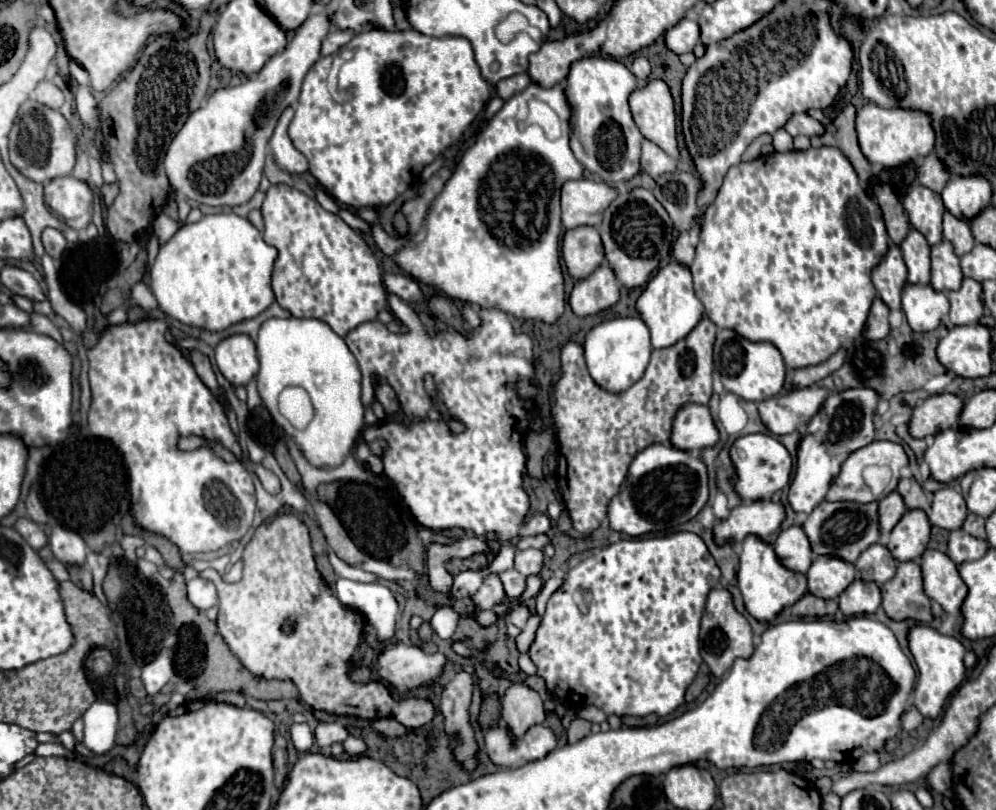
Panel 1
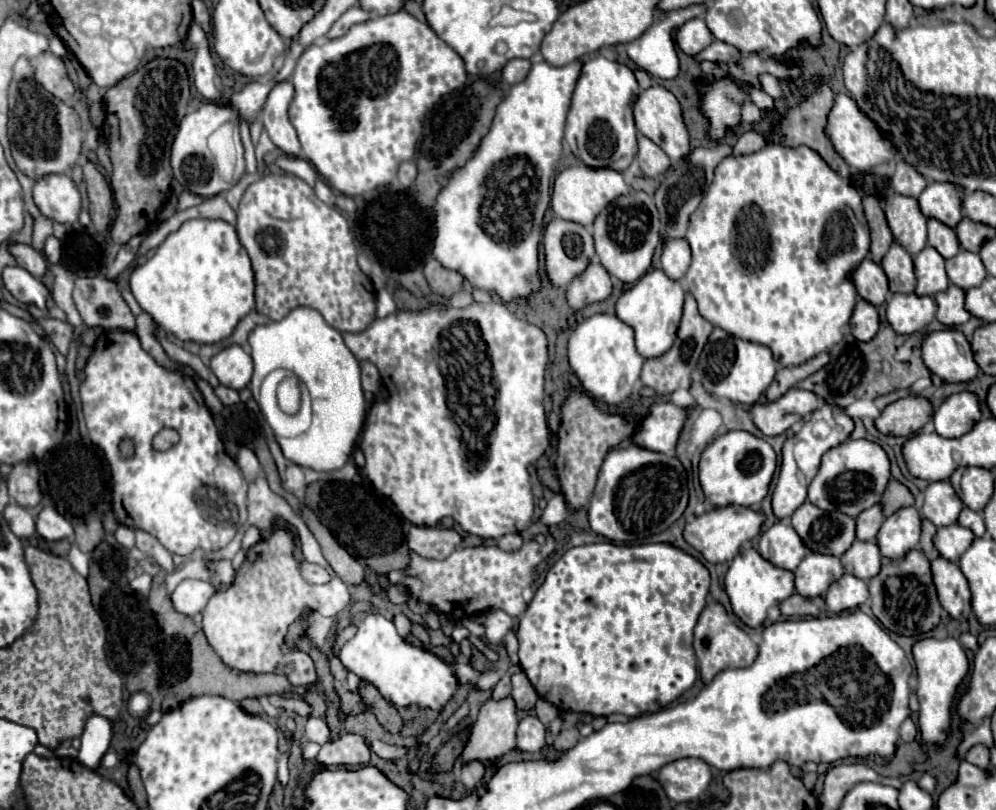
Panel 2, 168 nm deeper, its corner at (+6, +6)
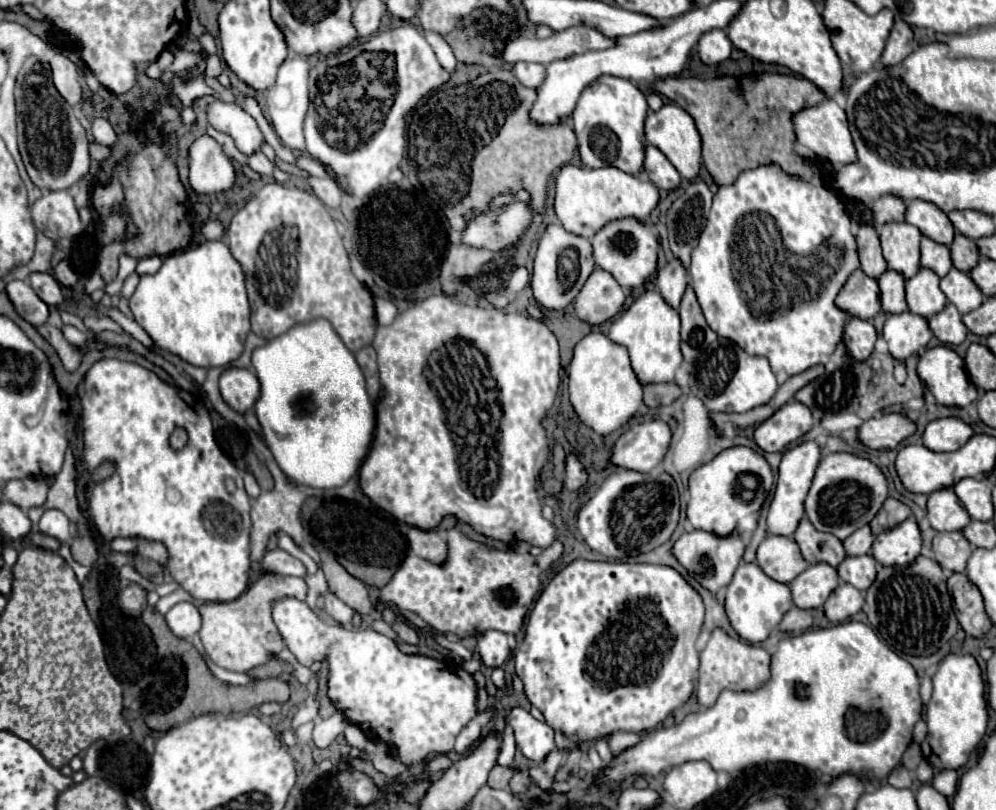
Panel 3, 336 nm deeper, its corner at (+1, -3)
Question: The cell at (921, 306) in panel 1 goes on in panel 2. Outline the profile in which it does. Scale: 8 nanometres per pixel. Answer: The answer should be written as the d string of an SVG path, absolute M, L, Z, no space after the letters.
M892 294L886 318L894 332L898 334L914 334L928 326L936 314L936 302L930 296L916 294Z

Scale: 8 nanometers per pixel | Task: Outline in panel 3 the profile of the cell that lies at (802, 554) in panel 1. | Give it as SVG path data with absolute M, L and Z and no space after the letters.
M769 535L757 549L759 567L775 581L791 583L809 563L801 559L801 549L793 543L793 537Z

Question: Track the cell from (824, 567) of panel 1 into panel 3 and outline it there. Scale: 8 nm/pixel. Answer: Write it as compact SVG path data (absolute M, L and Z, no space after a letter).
M815 563L807 567L789 583L793 603L801 609L821 607L837 585L839 585L837 569L829 567L827 563Z

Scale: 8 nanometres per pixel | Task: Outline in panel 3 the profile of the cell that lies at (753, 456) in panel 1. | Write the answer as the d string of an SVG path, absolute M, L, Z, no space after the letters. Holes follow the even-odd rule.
M745 445L729 447L721 451L713 461L701 465L691 473L689 477L691 499L687 503L687 519L695 529L711 531L715 535L729 535L733 531L741 535L751 535L757 527L759 511L771 491L771 485L773 471L761 453ZM749 479L755 479L757 487L745 487L749 485Z

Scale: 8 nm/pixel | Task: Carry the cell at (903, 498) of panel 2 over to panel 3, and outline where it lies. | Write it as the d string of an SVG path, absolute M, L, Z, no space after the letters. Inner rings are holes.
M889 497L883 503L881 511L875 515L875 519L871 521L871 531L873 531L873 535L879 535L881 529L891 529L891 527L899 525L901 521L905 521L907 517L911 517L911 509L905 503ZM881 513L883 513L883 519L881 519Z

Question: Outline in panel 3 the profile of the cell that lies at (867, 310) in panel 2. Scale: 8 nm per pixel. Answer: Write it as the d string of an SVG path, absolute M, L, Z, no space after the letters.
M851 315L847 319L843 339L845 339L849 355L857 361L865 361L873 353L873 347L877 341L877 331L871 321L857 319L855 315Z

